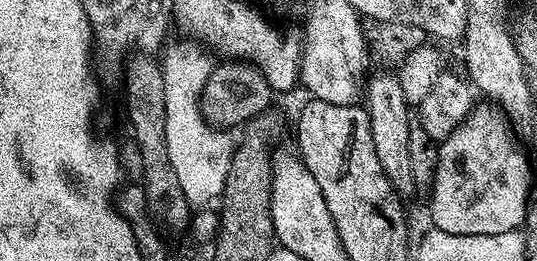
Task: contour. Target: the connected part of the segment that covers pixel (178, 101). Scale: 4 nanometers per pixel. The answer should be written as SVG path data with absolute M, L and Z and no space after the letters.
M185 42L176 43L172 47L167 46L167 51L164 57L162 56L166 109L164 142L170 167L174 167L174 175L178 175L178 183L189 206L204 207L215 202L224 192L226 171L230 171L234 141L233 138L228 138L231 136L227 132L211 125L200 110L200 96L210 79L214 61L211 61L208 57L210 55L199 44Z

